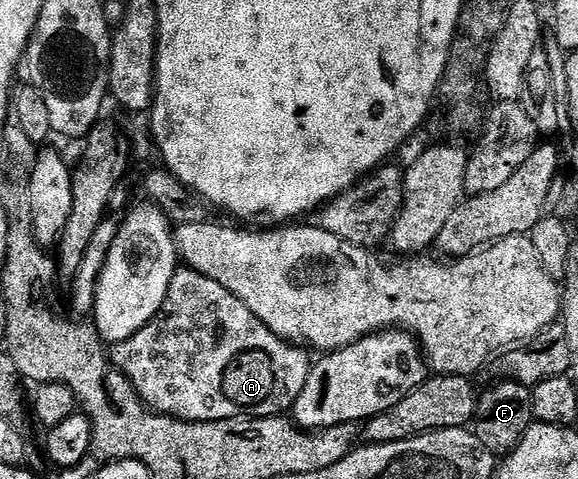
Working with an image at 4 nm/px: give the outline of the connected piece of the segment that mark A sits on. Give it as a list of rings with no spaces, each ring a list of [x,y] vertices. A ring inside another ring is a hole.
[[[188,267],[178,268],[177,274],[171,279],[171,287],[167,291],[167,299],[163,303],[160,315],[154,317],[152,321],[148,321],[139,331],[135,331],[135,335],[131,335],[131,339],[116,342],[112,346],[111,356],[113,365],[119,371],[123,371],[123,375],[127,375],[127,379],[131,379],[135,391],[150,409],[164,413],[167,417],[177,417],[180,421],[222,421],[232,417],[250,415],[275,417],[284,414],[292,408],[300,391],[303,391],[311,368],[311,360],[309,361],[311,355],[306,348],[284,341],[281,337],[274,337],[272,331],[259,318],[251,315],[251,311],[247,311],[247,307],[242,301],[235,299],[235,295],[231,295],[231,291],[227,291],[227,287],[219,287],[219,283],[215,283],[215,279],[207,279],[207,275],[199,275],[199,271]]]

